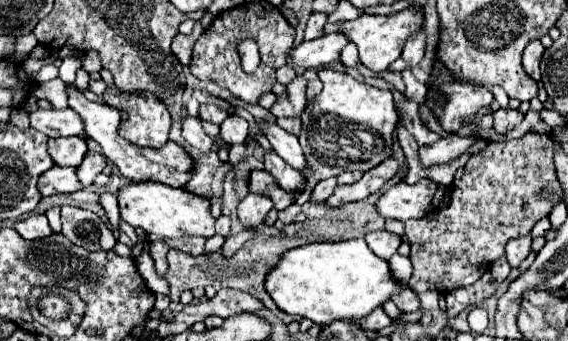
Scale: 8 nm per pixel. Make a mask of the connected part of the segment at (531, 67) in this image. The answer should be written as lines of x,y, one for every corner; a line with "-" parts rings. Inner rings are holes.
531,41
527,45
527,49
523,51
522,65
525,71
535,79
539,81
541,79
541,71
539,71
539,63
541,63
541,57
545,53
545,47
541,45
541,41

